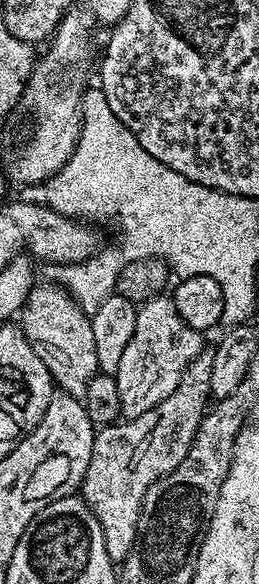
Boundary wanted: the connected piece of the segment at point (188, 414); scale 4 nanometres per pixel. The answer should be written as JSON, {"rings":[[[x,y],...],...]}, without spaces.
{"rings":[[[202,350],[187,366],[183,378],[179,378],[179,386],[163,398],[147,414],[130,417],[128,420],[118,421],[116,424],[104,425],[96,429],[93,438],[93,453],[91,462],[87,462],[87,474],[81,483],[79,495],[87,502],[87,506],[99,518],[99,526],[103,526],[103,542],[107,542],[107,554],[114,562],[120,562],[131,554],[131,546],[135,546],[137,537],[137,523],[143,506],[143,498],[147,490],[151,490],[153,483],[175,470],[183,458],[187,458],[187,450],[191,450],[191,442],[201,425],[201,419],[211,407],[213,395],[211,384],[211,366],[213,353]]]}

